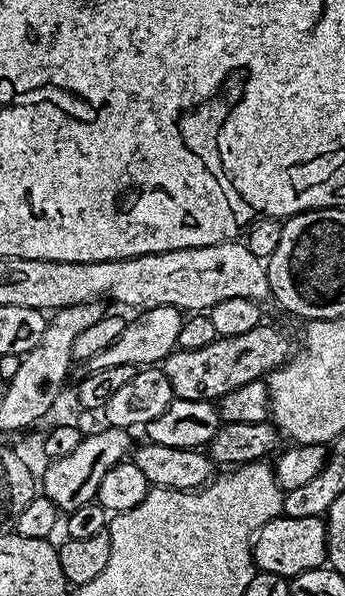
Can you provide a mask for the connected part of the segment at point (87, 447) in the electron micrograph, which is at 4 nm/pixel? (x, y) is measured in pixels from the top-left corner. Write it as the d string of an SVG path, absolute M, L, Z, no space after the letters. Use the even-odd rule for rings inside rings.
M101 427L98 433L93 433L90 437L89 434L82 436L81 442L71 451L71 455L55 457L48 462L45 474L42 477L40 474L39 477L40 492L61 511L83 507L83 503L96 501L99 482L103 479L103 475L115 463L126 460L131 449L129 437L131 437L130 430L112 427Z

